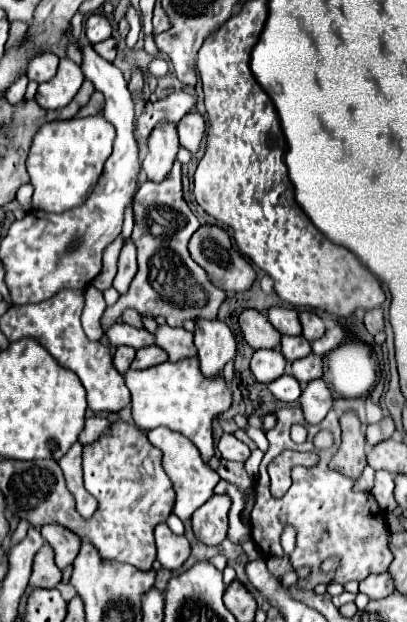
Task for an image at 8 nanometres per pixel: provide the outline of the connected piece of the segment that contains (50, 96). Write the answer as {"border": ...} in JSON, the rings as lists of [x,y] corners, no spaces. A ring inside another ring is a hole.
{"border":[[[62,58],[56,76],[50,82],[38,86],[36,102],[46,110],[60,110],[76,96],[84,82],[84,74],[76,62]]]}

